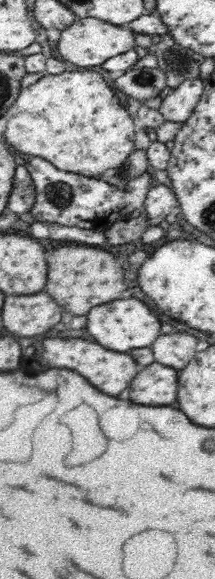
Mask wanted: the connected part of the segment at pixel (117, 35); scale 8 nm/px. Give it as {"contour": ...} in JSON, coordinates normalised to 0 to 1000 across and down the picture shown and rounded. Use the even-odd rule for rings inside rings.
{"contour":[[[386,28],[358,31],[279,57],[265,85],[293,104],[321,105],[377,119],[470,112],[498,102],[619,85],[633,62],[605,48],[526,43],[507,38]]]}

